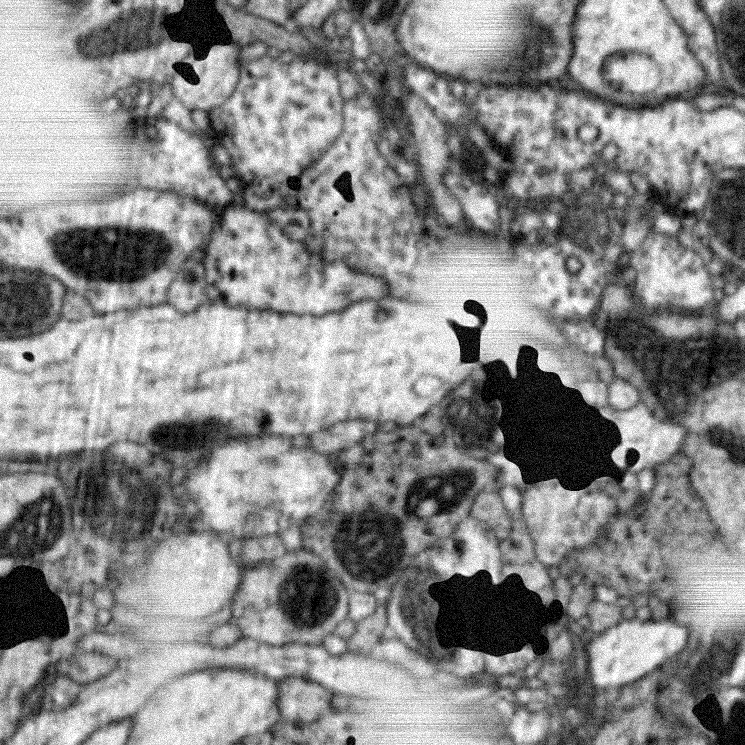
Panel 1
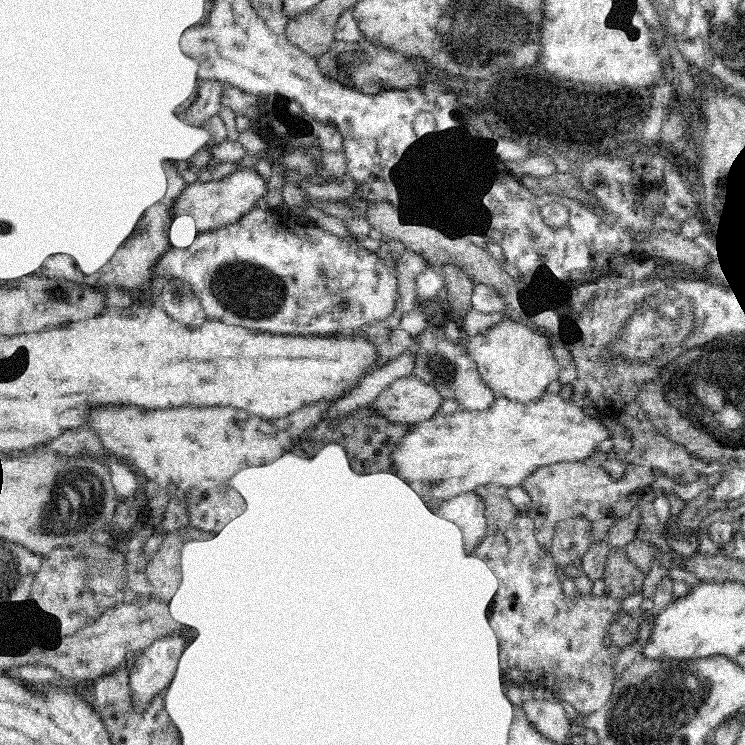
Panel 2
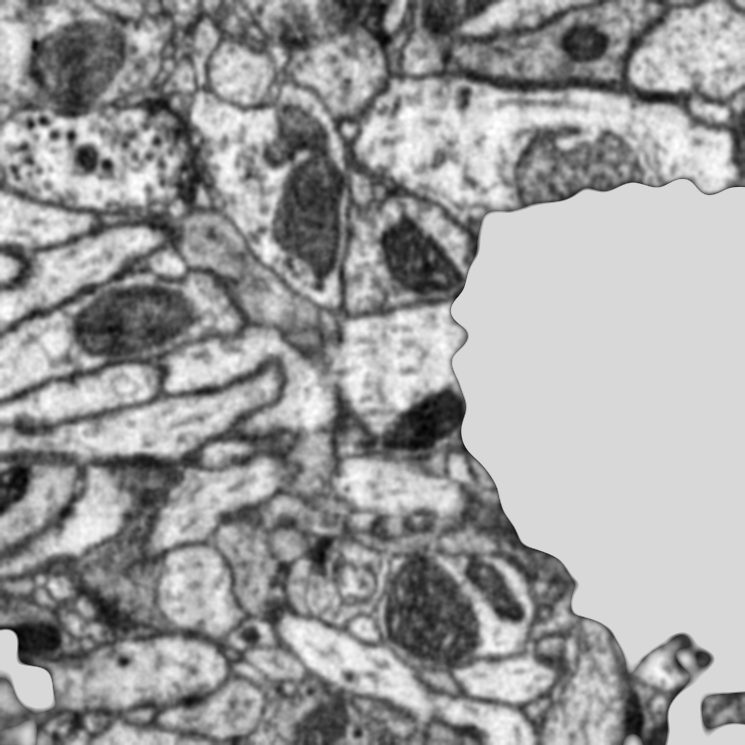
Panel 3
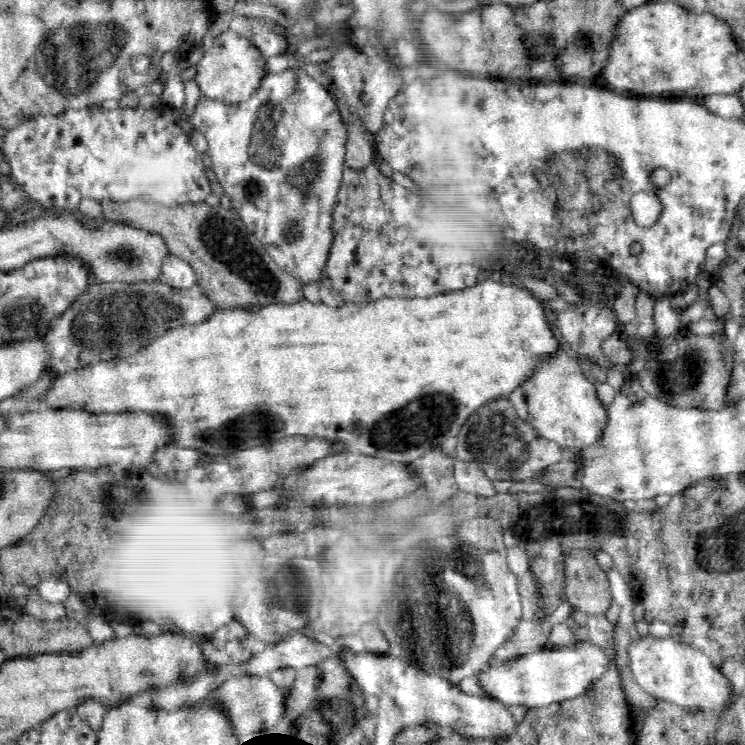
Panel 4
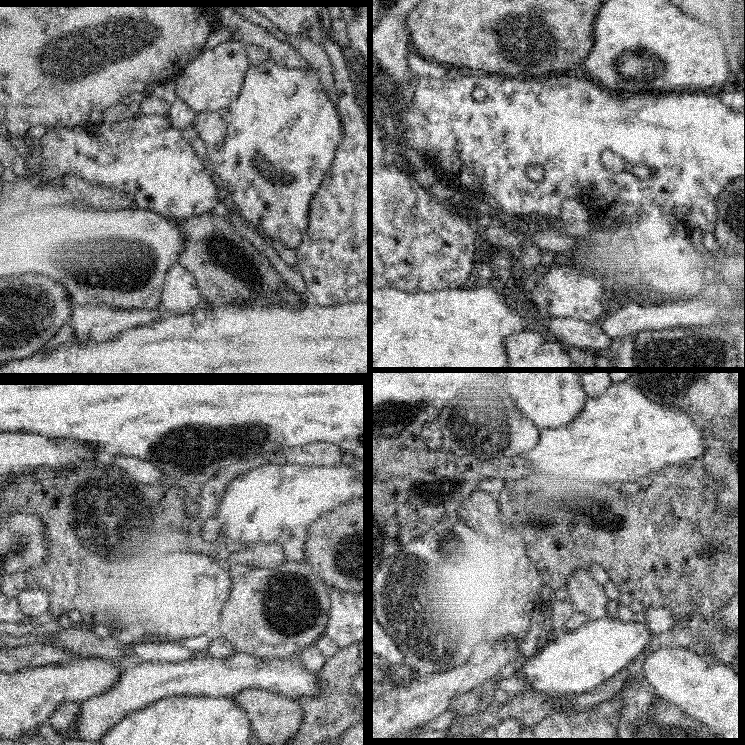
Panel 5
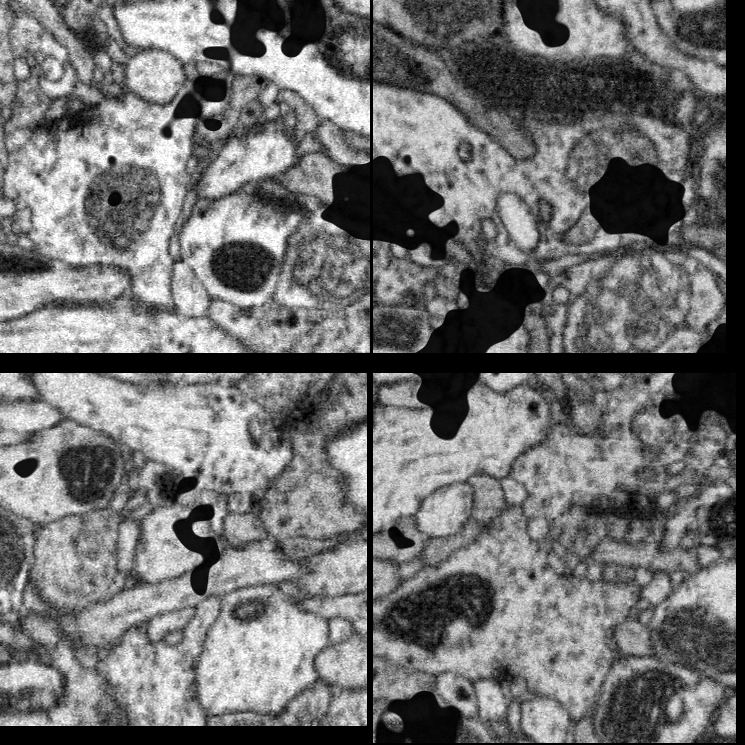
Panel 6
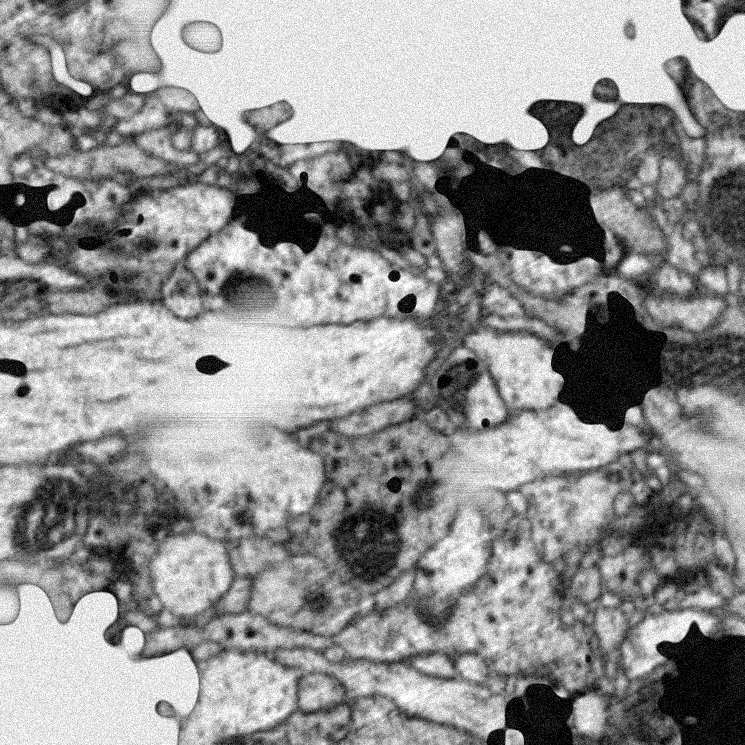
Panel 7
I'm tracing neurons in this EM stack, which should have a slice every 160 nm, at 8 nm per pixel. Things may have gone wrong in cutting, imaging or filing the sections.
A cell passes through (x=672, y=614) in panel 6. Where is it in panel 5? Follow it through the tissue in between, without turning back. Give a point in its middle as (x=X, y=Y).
(x=599, y=650)

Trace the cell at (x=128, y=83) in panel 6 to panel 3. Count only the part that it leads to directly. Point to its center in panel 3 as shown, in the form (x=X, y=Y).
(x=242, y=76)

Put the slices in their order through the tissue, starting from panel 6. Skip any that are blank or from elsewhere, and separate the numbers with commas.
6, 2, 7, 1, 5, 4, 3

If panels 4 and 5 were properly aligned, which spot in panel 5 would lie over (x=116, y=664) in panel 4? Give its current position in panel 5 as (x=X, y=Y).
(x=106, y=676)

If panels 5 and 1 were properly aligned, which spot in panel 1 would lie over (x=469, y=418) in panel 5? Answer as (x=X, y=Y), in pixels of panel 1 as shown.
(x=476, y=426)

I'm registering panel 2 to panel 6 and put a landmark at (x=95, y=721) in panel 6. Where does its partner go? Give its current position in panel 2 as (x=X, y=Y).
(x=101, y=740)

